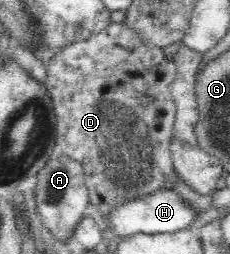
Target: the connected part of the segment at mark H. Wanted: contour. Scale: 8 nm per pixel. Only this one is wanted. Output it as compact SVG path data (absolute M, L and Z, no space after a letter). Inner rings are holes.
M161 187L152 194L135 198L112 209L108 213L106 221L115 236L121 235L126 238L135 235L135 233L175 233L192 226L194 219L199 214L200 211L183 200L175 190Z

